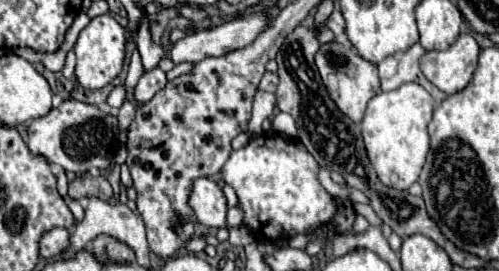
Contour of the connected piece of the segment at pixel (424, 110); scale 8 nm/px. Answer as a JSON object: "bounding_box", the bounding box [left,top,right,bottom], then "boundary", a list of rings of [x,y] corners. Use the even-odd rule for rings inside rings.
{"bounding_box":[362,82,432,190],"boundary":[[[414,82],[402,84],[400,88],[390,92],[380,92],[368,102],[362,120],[362,138],[372,168],[384,186],[408,190],[418,180],[430,148],[430,136],[426,132],[426,126],[432,118],[432,110],[432,96]]]}

